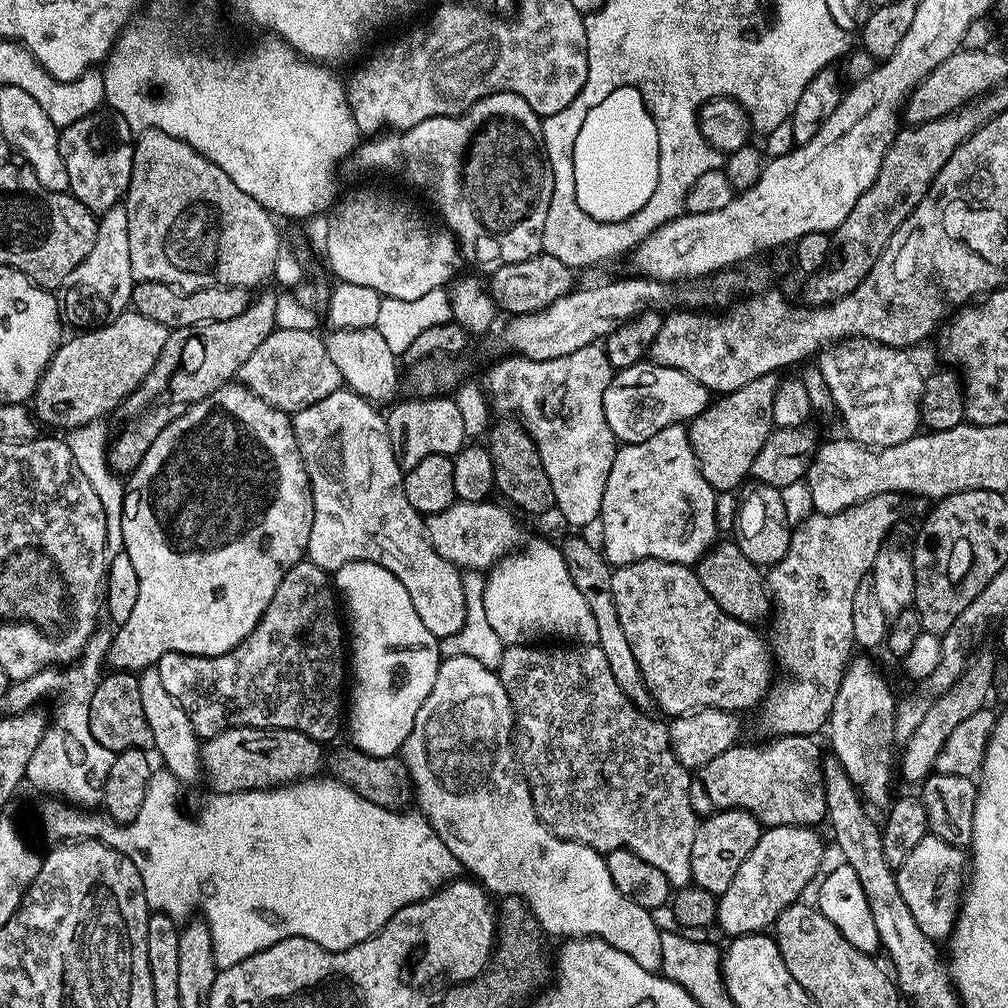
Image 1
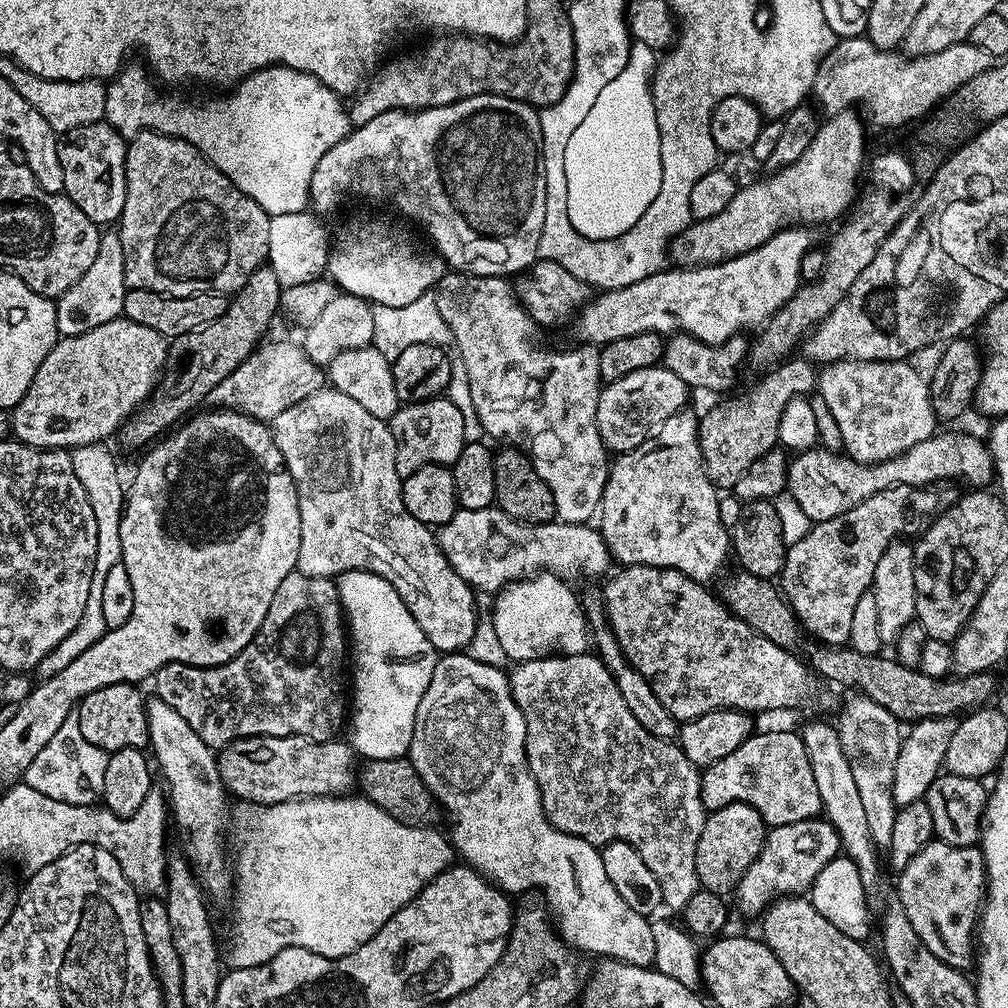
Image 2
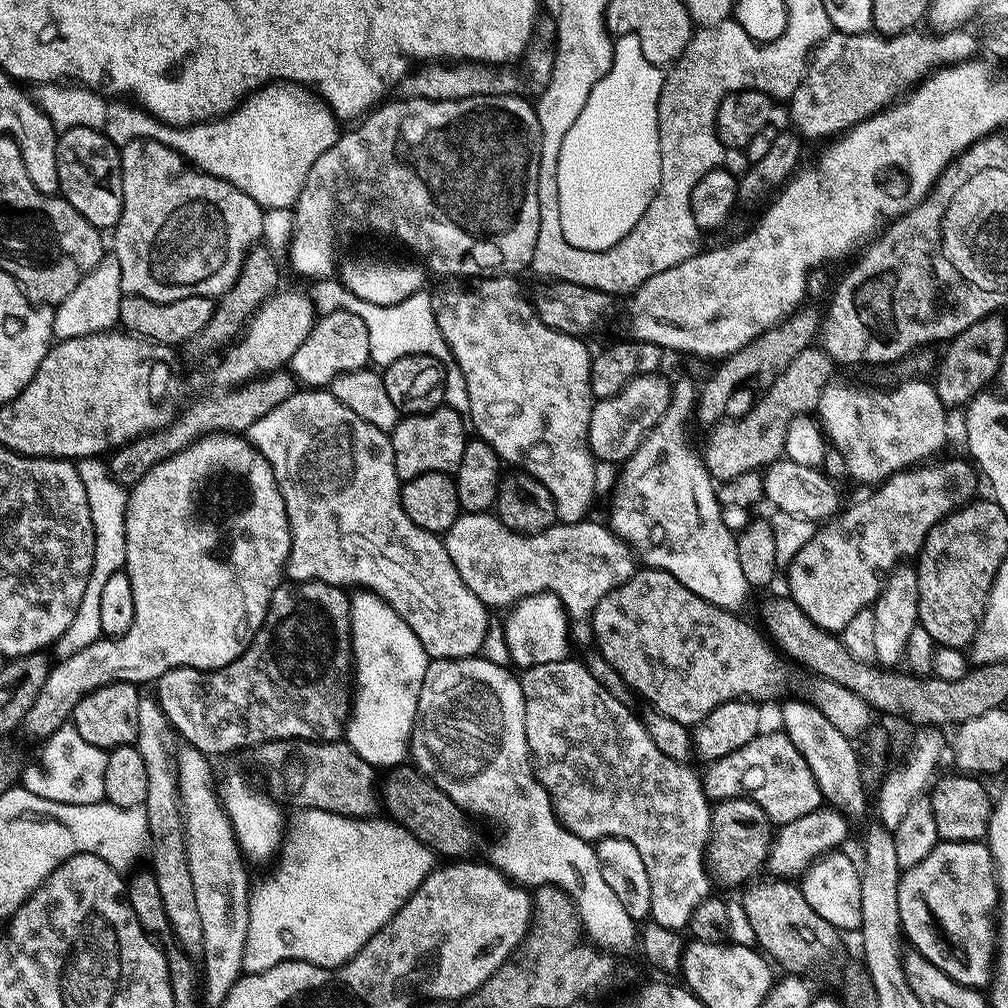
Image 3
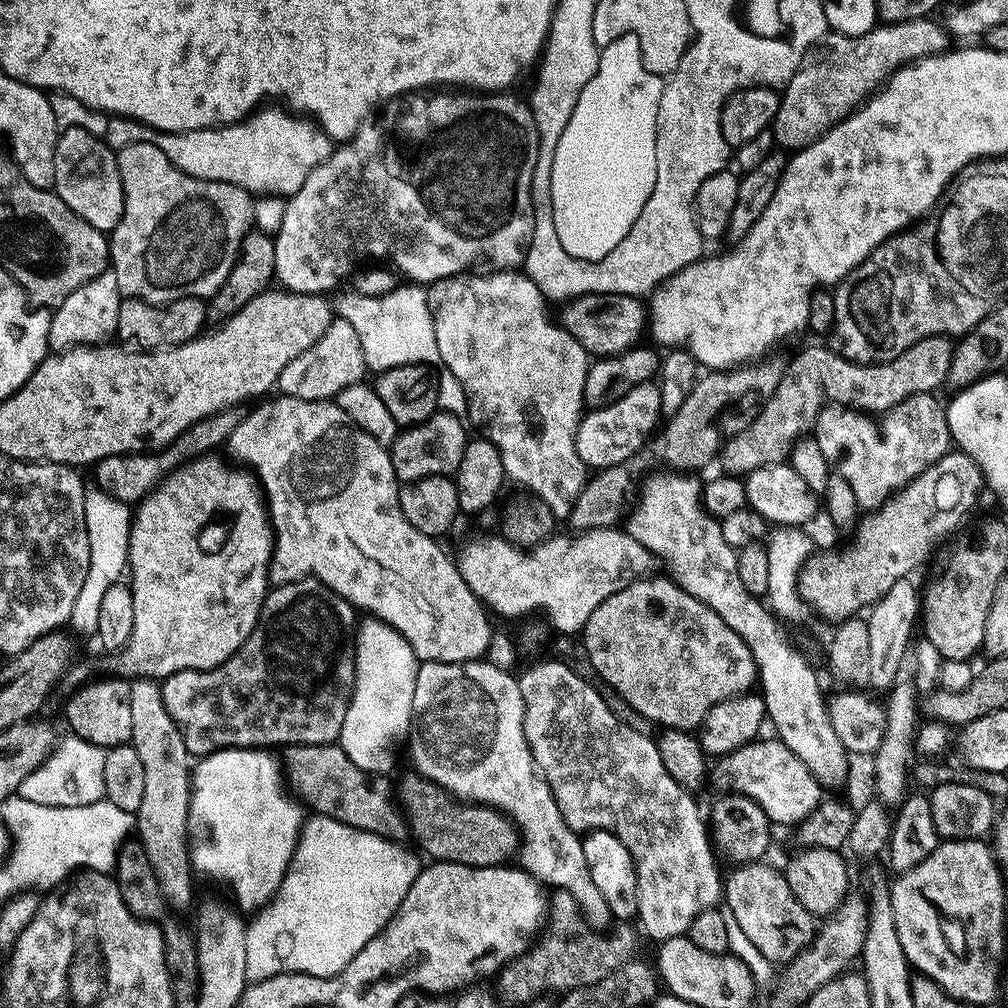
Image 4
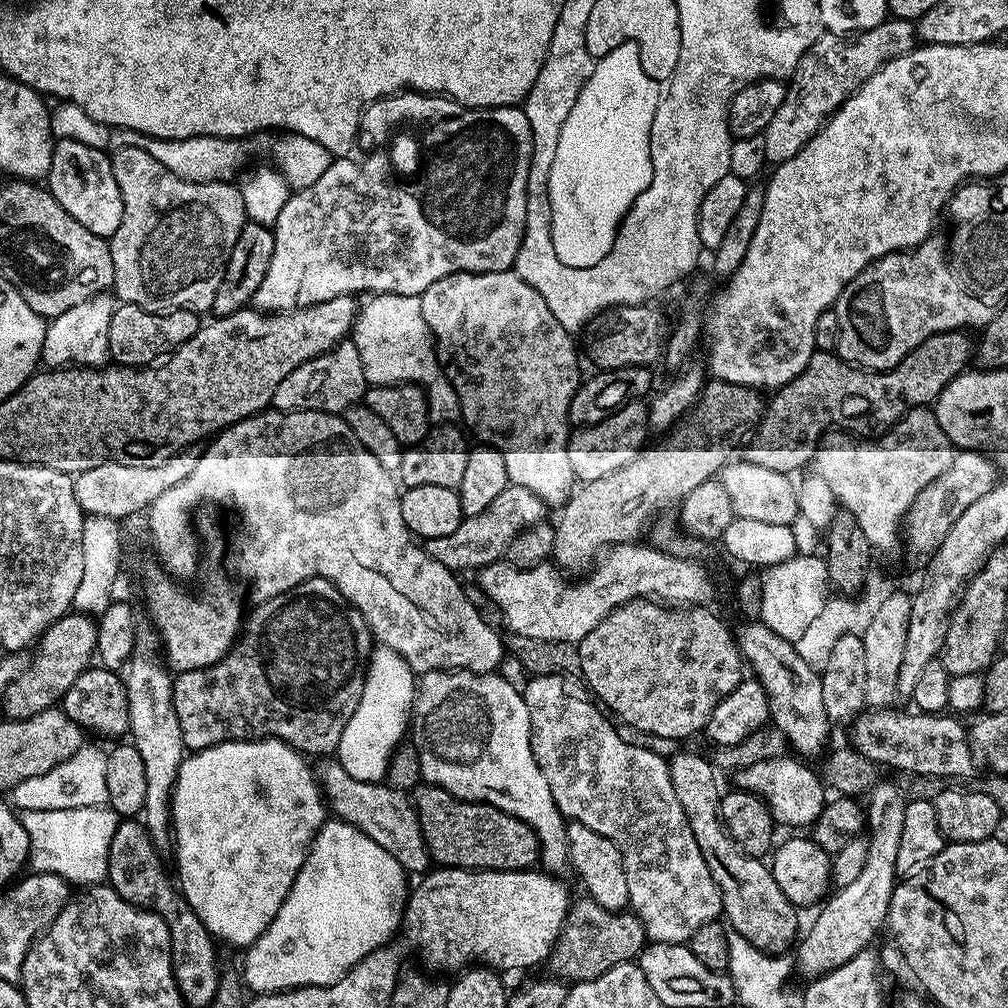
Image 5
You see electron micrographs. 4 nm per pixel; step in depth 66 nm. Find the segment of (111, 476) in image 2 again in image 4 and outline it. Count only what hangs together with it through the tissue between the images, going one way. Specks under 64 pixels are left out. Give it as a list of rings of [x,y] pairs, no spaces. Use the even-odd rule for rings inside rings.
[[[103,492],[85,493],[84,517],[87,538],[90,543],[90,567],[87,578],[82,582],[74,609],[71,611],[69,627],[75,635],[93,637],[98,628],[99,605],[110,586],[119,583],[127,571],[131,507]],[[73,628],[73,629],[72,629]],[[78,633],[78,634],[77,634]]]

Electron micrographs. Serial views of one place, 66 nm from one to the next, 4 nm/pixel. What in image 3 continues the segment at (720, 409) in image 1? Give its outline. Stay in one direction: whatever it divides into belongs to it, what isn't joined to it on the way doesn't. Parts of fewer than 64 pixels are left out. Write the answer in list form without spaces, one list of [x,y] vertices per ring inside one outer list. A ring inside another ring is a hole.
[[[823,347],[802,350],[783,374],[756,401],[744,416],[729,418],[713,427],[708,445],[702,448],[704,465],[713,481],[733,480],[747,472],[767,469],[769,464],[784,456],[784,443],[790,422],[799,416],[815,413],[820,407],[820,395],[827,384],[833,383],[834,362]]]

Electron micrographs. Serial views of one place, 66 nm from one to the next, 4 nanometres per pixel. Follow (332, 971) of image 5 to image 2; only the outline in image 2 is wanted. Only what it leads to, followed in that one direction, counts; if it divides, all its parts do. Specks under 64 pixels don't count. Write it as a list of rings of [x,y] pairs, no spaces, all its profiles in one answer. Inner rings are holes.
[[[360,794],[305,796],[298,800],[287,800],[270,805],[237,803],[230,812],[230,848],[234,853],[236,937],[228,948],[228,956],[226,952],[227,967],[233,969],[262,966],[262,962],[270,962],[270,958],[274,958],[278,950],[286,950],[290,946],[314,950],[314,954],[322,954],[331,960],[358,950],[358,946],[370,942],[370,938],[374,938],[374,934],[378,934],[378,930],[382,930],[382,926],[386,926],[386,922],[390,922],[390,918],[394,918],[398,910],[407,906],[431,880],[438,878],[438,874],[442,874],[447,868],[453,867],[454,849],[449,837],[445,833],[443,836],[442,833],[435,832],[434,829],[435,827],[432,826],[415,828],[398,822],[386,810],[374,806]]]

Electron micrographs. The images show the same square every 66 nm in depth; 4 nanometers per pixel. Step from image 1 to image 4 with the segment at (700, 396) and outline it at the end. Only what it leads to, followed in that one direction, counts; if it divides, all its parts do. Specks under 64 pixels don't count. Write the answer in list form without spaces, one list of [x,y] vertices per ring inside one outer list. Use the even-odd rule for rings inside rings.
[[[652,382],[634,386],[630,394],[618,398],[618,402],[610,406],[589,411],[581,419],[576,431],[576,453],[585,469],[609,468],[622,463],[623,460],[630,459],[648,443],[650,437],[657,431],[661,423],[660,412],[662,413],[660,390]]]

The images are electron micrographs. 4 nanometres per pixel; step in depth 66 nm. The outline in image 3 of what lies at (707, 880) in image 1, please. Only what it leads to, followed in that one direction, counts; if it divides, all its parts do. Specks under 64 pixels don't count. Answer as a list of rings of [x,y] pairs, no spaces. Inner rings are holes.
[[[753,800],[719,801],[712,808],[706,849],[706,863],[713,881],[732,888],[735,884],[747,885],[753,878],[759,877],[768,863],[768,851],[772,848],[773,839],[774,825],[762,806]]]

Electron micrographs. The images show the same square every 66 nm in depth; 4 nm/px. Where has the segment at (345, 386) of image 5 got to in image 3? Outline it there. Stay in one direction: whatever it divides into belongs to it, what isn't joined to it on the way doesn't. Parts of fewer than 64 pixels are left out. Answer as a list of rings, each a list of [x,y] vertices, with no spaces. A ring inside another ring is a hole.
[[[346,308],[323,313],[316,321],[302,346],[296,350],[289,364],[294,378],[305,387],[318,390],[331,385],[342,373],[356,372],[370,362],[370,338],[366,324],[358,312],[350,314]]]

